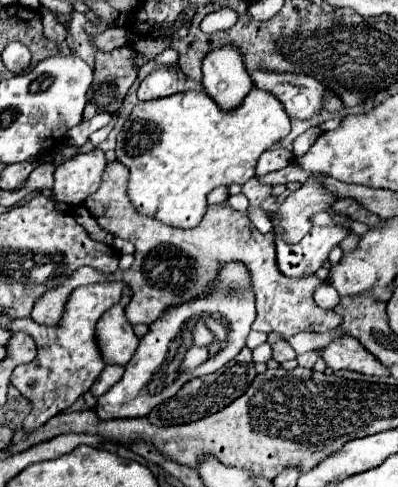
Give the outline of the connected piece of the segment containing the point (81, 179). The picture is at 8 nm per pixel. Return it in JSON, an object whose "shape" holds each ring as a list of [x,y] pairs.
{"shape":[[[100,149],[64,161],[54,171],[54,185],[50,189],[52,199],[56,203],[80,205],[100,185],[104,167],[106,167],[106,157]]]}

